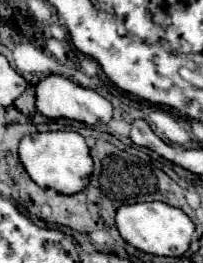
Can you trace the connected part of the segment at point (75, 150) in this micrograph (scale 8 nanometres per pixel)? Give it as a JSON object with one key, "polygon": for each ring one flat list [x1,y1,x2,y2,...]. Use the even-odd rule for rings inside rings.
{"polygon":[[47,130,23,136,19,142,19,158,33,182,61,194,81,192,89,184,93,170,93,160,89,156,85,138,73,130]]}

